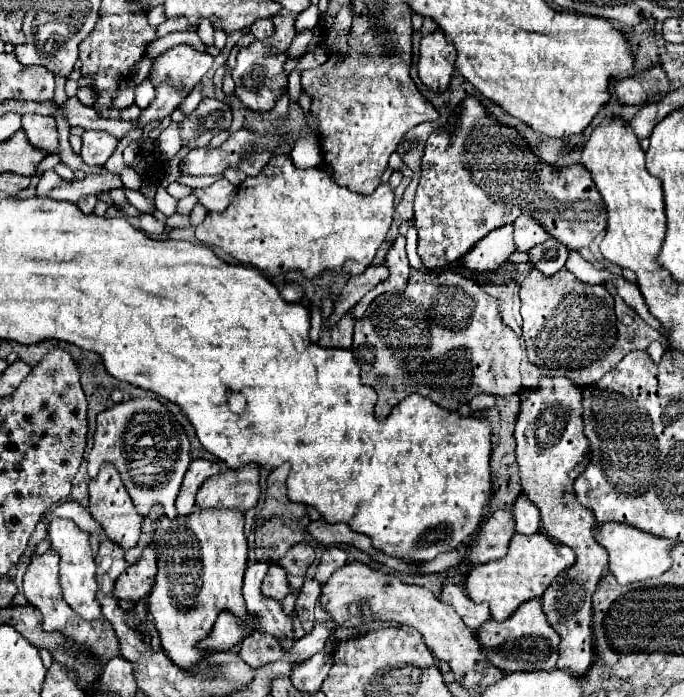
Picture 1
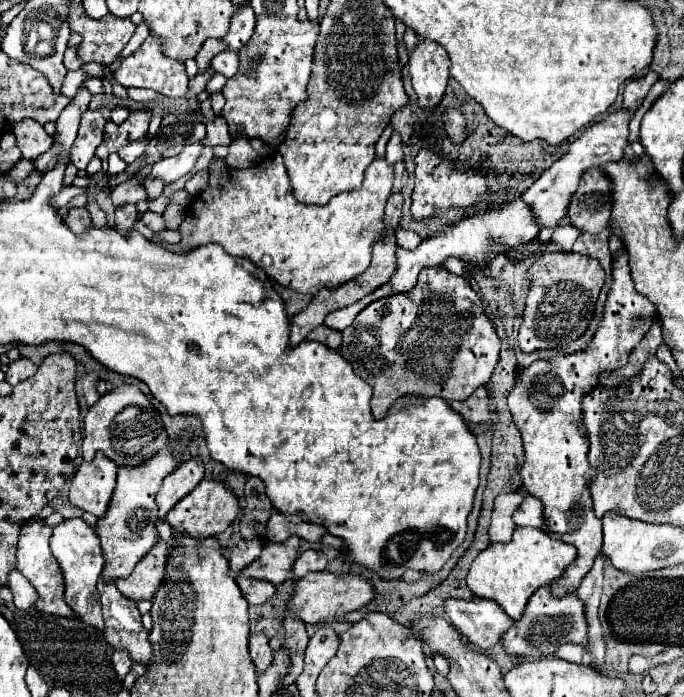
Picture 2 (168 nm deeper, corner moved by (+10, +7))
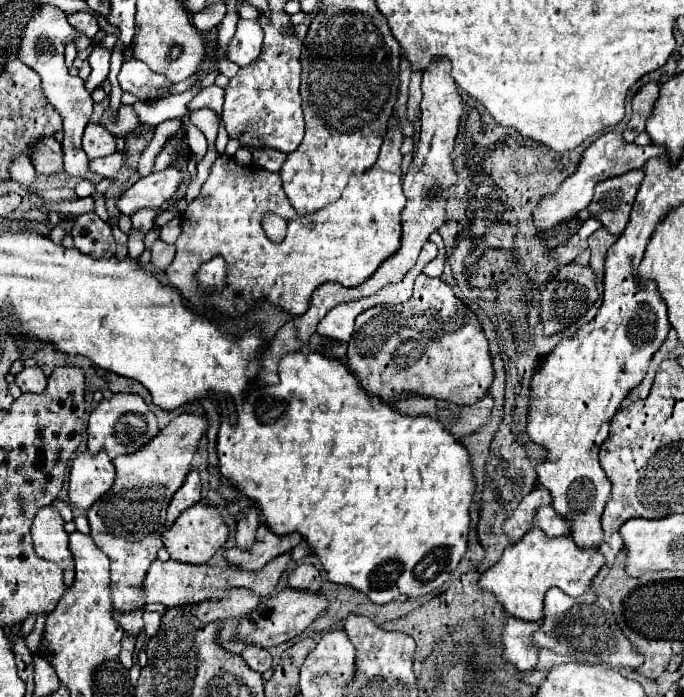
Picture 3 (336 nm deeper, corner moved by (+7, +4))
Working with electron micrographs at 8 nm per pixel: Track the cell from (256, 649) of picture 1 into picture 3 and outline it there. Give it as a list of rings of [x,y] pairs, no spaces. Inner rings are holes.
[[[247,646],[247,648],[241,652],[241,658],[245,660],[245,664],[247,664],[251,670],[255,670],[255,672],[259,672],[259,674],[263,674],[265,670],[269,670],[269,668],[273,666],[271,654],[269,654],[265,648],[259,648],[259,646]]]

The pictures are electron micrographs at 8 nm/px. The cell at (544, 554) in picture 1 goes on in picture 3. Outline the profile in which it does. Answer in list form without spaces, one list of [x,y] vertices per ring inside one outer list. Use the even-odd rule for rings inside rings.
[[[531,528],[519,542],[509,546],[501,560],[481,574],[479,584],[497,596],[503,608],[521,620],[543,618],[543,598],[553,586],[559,586],[569,596],[581,596],[589,590],[593,578],[603,568],[603,554],[595,548],[577,548],[571,536],[549,538],[541,528]]]

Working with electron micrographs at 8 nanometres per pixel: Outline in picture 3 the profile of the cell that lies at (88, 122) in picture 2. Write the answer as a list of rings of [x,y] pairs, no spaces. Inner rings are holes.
[[[89,122],[83,134],[83,150],[89,160],[109,156],[117,150],[117,140],[101,124]]]

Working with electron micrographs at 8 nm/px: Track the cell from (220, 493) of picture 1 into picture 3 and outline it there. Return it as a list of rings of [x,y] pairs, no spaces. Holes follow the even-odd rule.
[[[195,504],[191,508],[187,508],[177,522],[163,532],[163,544],[171,556],[171,560],[183,562],[183,564],[207,564],[211,560],[211,556],[225,546],[227,542],[227,526],[219,514],[217,508],[213,506],[205,506],[205,504]]]

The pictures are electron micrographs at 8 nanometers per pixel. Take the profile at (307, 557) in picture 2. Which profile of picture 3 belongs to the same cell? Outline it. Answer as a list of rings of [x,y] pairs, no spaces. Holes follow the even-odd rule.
[[[301,564],[297,566],[289,578],[287,578],[287,586],[295,588],[295,590],[311,590],[311,592],[319,592],[321,588],[321,574],[315,566],[311,564]]]

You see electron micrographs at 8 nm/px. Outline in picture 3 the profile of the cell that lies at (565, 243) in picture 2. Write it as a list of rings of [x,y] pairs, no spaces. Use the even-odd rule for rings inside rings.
[[[587,218],[587,220],[581,224],[581,228],[579,228],[577,234],[579,234],[581,240],[587,240],[587,238],[589,238],[595,230],[599,230],[601,226],[603,226],[603,224],[601,224],[599,220],[595,220],[595,218]]]

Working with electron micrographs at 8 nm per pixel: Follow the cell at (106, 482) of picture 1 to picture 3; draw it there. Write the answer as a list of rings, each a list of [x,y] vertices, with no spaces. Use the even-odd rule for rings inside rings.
[[[107,452],[99,454],[79,454],[71,464],[69,474],[69,500],[77,508],[91,508],[95,500],[99,500],[115,480],[115,468],[109,460]]]

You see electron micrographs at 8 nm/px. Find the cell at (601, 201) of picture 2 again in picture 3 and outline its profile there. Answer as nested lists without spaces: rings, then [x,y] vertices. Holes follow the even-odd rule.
[[[631,170],[623,176],[599,182],[593,202],[589,204],[591,216],[599,218],[611,234],[621,234],[629,222],[635,194],[643,182],[643,170]]]

